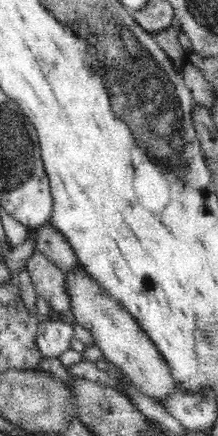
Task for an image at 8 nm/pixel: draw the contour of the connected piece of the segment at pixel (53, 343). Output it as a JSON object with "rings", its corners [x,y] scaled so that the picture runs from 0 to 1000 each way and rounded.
{"rings":[[[197,732],[179,757],[165,759],[165,798],[193,821],[266,821],[298,803],[317,803],[335,780],[344,752],[335,739],[275,732]]]}

